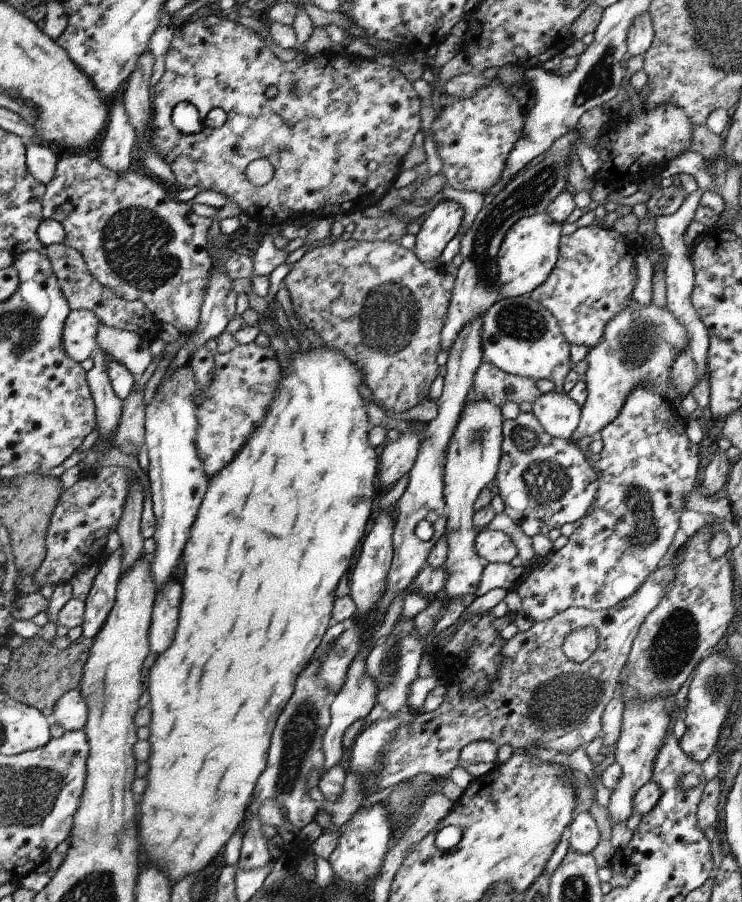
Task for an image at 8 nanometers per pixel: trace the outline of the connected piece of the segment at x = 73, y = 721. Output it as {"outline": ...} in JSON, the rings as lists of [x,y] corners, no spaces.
{"outline":[[[80,688],[65,693],[54,706],[52,721],[65,731],[83,730],[88,718],[86,700],[80,694]]]}

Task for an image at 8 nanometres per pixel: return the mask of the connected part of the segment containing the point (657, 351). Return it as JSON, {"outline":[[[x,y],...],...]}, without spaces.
{"outline":[[[630,300],[628,308],[624,308],[606,325],[602,340],[588,351],[585,358],[588,362],[585,373],[588,398],[582,404],[580,422],[570,440],[579,446],[579,441],[586,436],[597,438],[616,419],[626,402],[626,396],[630,396],[636,384],[646,382],[648,386],[654,386],[656,392],[666,394],[669,371],[676,356],[686,346],[686,328],[670,310],[658,308],[652,303],[650,306],[640,306],[636,300]]]}

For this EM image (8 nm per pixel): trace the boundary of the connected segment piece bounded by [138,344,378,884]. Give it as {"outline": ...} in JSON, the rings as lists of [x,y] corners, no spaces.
{"outline":[[[324,344],[322,350],[316,350],[316,347],[312,347],[307,352],[301,349],[298,350],[298,352],[290,352],[289,358],[291,359],[290,364],[287,365],[286,368],[280,370],[278,390],[276,390],[274,400],[272,400],[272,404],[270,404],[270,412],[266,414],[266,418],[264,418],[264,422],[260,424],[258,432],[254,430],[254,432],[250,434],[250,439],[246,440],[246,448],[243,447],[241,452],[238,452],[238,460],[235,459],[233,463],[228,464],[222,472],[218,472],[217,475],[210,478],[209,493],[205,497],[205,501],[197,516],[197,522],[193,526],[189,546],[185,548],[184,570],[186,572],[184,572],[182,587],[186,588],[186,590],[184,590],[186,600],[182,600],[182,628],[178,628],[178,640],[174,640],[174,648],[170,648],[170,652],[166,652],[166,656],[159,655],[158,660],[154,662],[154,666],[150,668],[150,678],[148,678],[147,684],[147,688],[150,691],[150,702],[147,706],[152,710],[152,722],[150,722],[149,726],[149,742],[152,744],[152,752],[150,752],[150,758],[148,758],[148,764],[150,764],[150,770],[148,770],[148,776],[146,776],[148,786],[146,786],[146,792],[144,792],[142,802],[140,802],[140,806],[138,806],[138,808],[142,808],[142,812],[140,812],[140,816],[142,816],[142,820],[140,820],[140,824],[142,824],[142,838],[144,838],[142,852],[146,854],[146,858],[150,860],[150,864],[158,866],[158,868],[172,880],[172,884],[176,884],[176,882],[182,880],[184,876],[198,874],[200,873],[200,870],[204,870],[204,868],[222,852],[224,842],[228,842],[230,836],[232,836],[232,834],[236,832],[236,828],[240,826],[240,822],[242,822],[242,818],[244,818],[244,812],[246,812],[246,808],[248,808],[248,804],[253,797],[252,790],[255,791],[257,788],[256,780],[261,778],[265,768],[268,766],[269,746],[272,743],[270,738],[272,738],[272,730],[274,730],[276,718],[280,718],[280,712],[284,710],[284,706],[288,704],[288,700],[290,700],[292,694],[294,694],[294,684],[296,684],[300,672],[306,668],[308,662],[311,662],[310,658],[312,658],[314,650],[318,648],[322,636],[326,634],[326,631],[329,628],[334,598],[336,598],[336,596],[334,596],[334,594],[336,594],[336,586],[338,586],[338,582],[340,582],[340,576],[348,570],[356,546],[360,546],[360,540],[364,538],[364,534],[367,534],[366,524],[368,524],[370,514],[372,514],[374,486],[370,486],[370,484],[374,484],[374,476],[376,476],[376,472],[378,472],[378,454],[376,454],[376,450],[374,450],[371,441],[370,444],[368,444],[370,422],[368,422],[368,416],[366,416],[366,410],[364,410],[364,400],[362,400],[362,396],[360,396],[360,392],[358,392],[358,386],[362,384],[362,374],[356,370],[356,368],[358,368],[356,362],[354,362],[354,366],[352,366],[350,360],[346,360],[346,358],[344,358],[342,354],[338,354],[338,352],[332,352],[332,350],[324,348]]]}

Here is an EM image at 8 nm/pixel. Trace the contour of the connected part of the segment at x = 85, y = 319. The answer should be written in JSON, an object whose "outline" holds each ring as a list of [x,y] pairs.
{"outline":[[[72,310],[64,327],[64,348],[73,360],[84,362],[97,351],[101,320],[90,310]]]}

